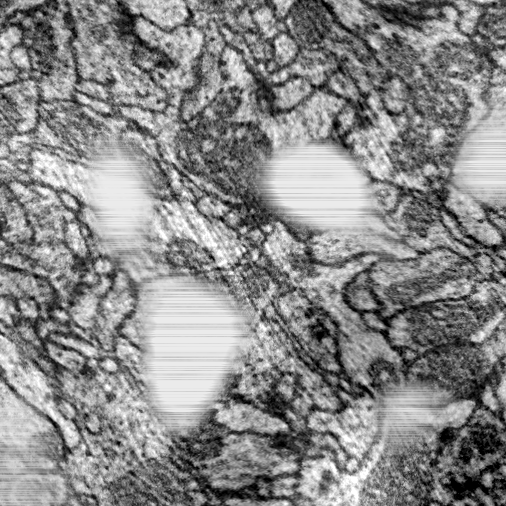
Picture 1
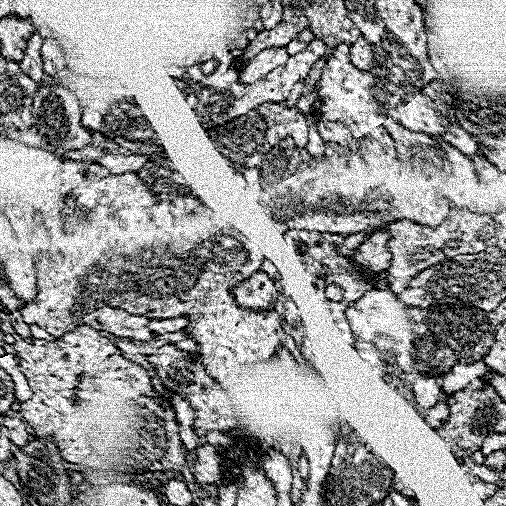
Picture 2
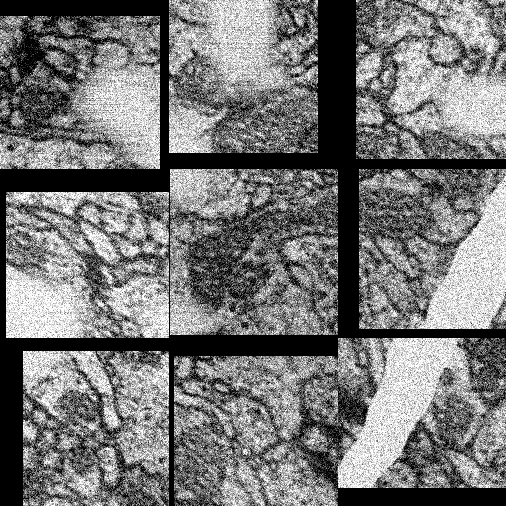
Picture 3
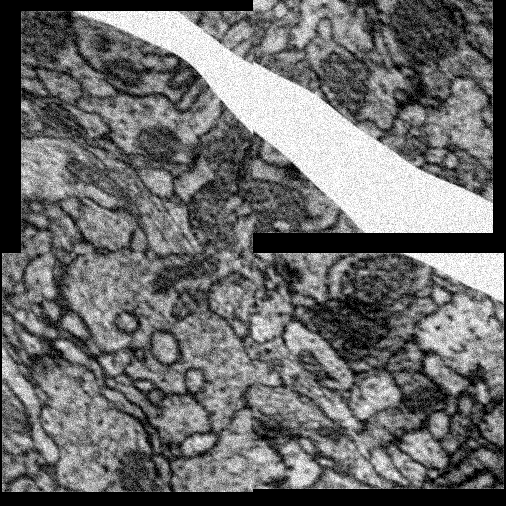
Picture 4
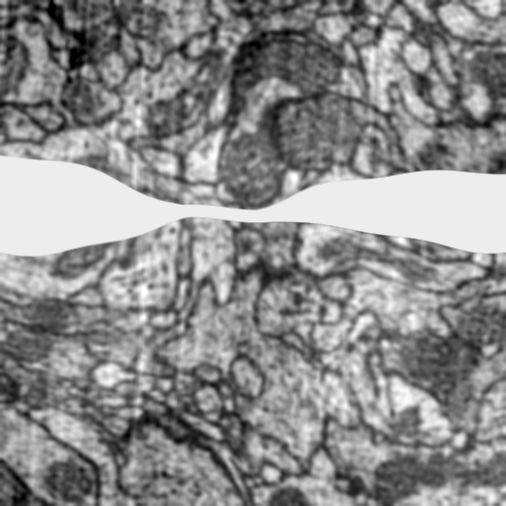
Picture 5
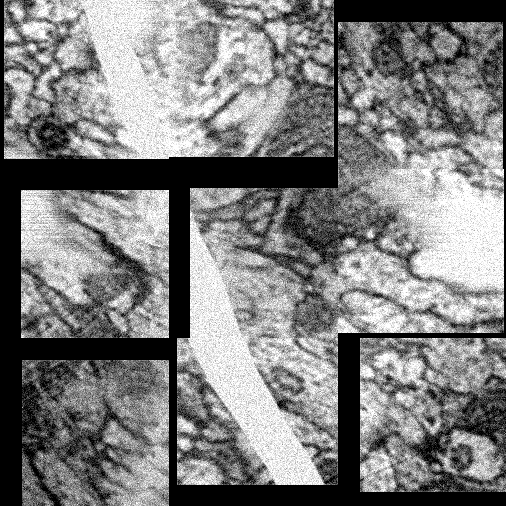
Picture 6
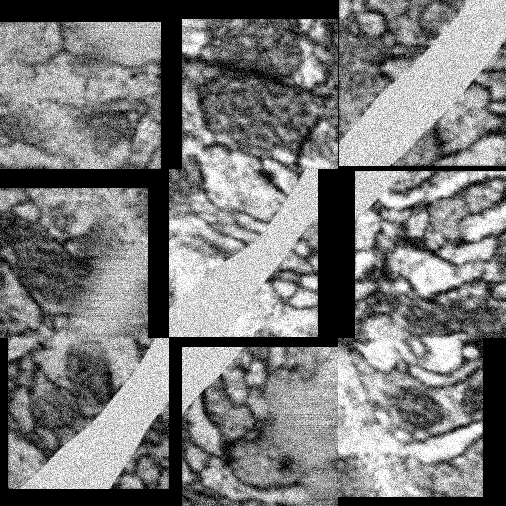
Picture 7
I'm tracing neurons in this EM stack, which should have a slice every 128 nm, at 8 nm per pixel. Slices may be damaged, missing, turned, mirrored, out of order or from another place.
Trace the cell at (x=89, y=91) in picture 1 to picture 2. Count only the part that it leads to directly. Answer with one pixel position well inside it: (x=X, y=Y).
(x=54, y=60)

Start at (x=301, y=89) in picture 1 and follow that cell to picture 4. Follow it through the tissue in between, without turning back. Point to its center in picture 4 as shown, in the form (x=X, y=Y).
(x=207, y=111)

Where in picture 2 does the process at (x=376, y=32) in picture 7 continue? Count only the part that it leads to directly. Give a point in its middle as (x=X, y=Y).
(x=362, y=54)

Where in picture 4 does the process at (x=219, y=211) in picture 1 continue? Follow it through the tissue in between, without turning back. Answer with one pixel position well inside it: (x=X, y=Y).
(x=162, y=184)

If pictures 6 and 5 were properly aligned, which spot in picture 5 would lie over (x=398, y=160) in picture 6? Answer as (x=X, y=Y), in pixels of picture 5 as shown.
(x=354, y=52)

